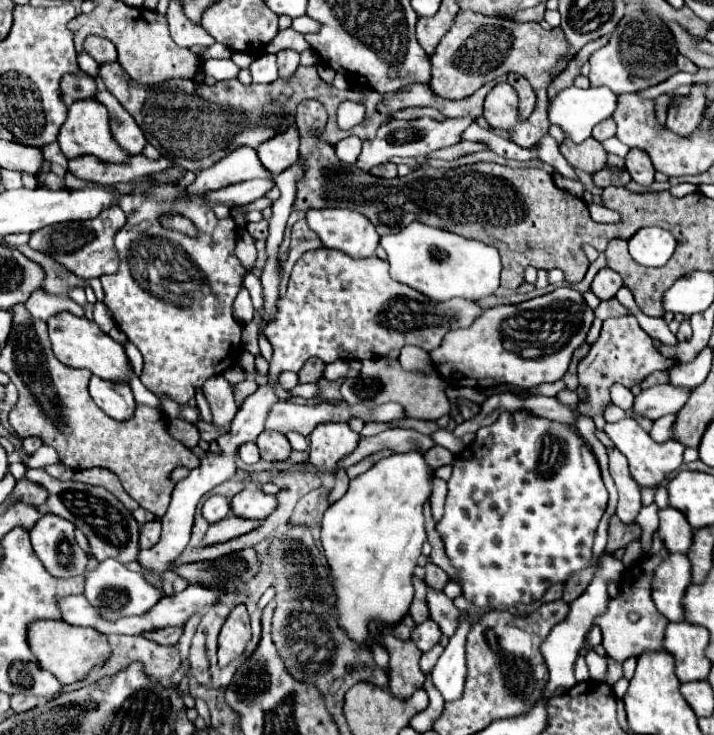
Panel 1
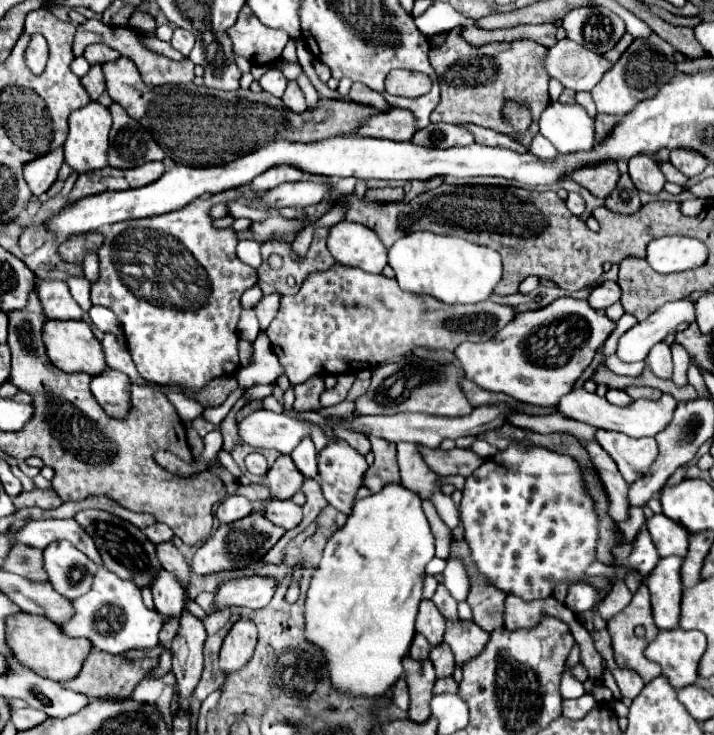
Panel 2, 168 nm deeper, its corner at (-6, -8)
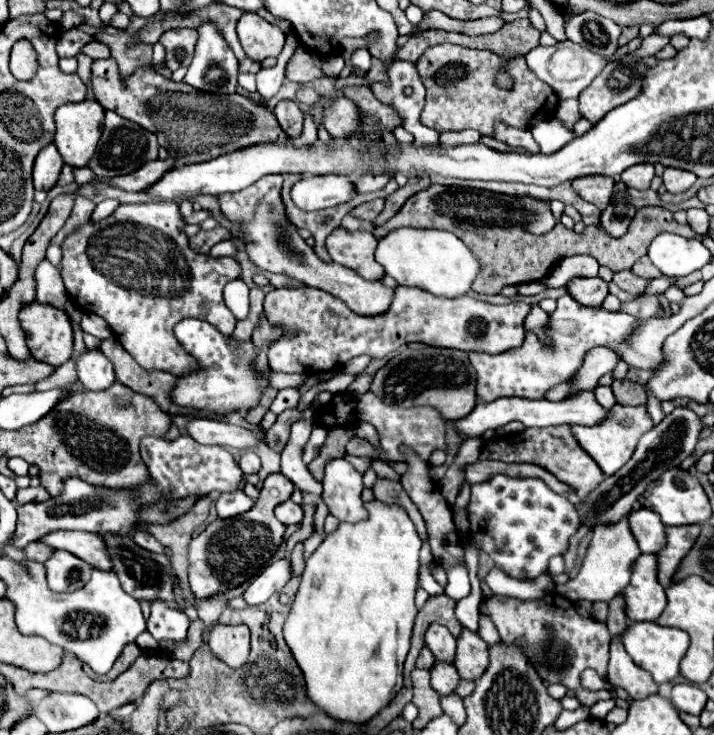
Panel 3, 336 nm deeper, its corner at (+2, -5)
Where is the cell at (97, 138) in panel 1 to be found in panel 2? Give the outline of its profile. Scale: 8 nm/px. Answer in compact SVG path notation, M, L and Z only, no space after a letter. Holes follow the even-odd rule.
M90 102L70 114L70 132L64 142L64 158L78 174L108 166L106 152L110 126L110 110L98 102Z

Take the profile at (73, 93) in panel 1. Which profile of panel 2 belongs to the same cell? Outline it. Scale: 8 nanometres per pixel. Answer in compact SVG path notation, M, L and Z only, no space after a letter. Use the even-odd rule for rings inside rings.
M96 64L90 68L90 72L82 78L84 88L88 88L88 94L92 100L98 100L98 96L106 90L104 88L104 74L102 74L102 66Z

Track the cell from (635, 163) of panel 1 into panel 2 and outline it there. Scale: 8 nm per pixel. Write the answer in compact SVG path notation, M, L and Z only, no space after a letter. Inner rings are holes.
M634 156L630 160L630 178L634 186L648 194L658 194L666 180L652 156Z

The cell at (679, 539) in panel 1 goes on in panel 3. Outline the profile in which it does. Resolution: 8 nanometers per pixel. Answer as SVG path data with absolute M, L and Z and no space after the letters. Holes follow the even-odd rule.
M642 507L632 511L628 521L642 553L660 553L666 547L666 527L662 525L658 513Z

